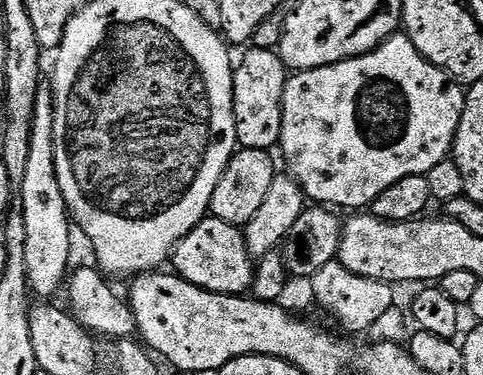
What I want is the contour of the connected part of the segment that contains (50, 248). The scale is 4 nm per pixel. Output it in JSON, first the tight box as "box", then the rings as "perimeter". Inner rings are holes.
{"box":[20,85,72,300],"perimeter":[[[42,85],[36,92],[36,108],[34,109],[34,119],[32,120],[32,144],[28,148],[28,165],[26,171],[24,172],[24,184],[22,185],[20,191],[20,205],[23,208],[24,222],[26,227],[26,251],[25,251],[25,261],[26,261],[26,272],[28,280],[29,291],[36,297],[36,295],[42,297],[39,299],[50,300],[60,288],[63,287],[65,280],[67,279],[70,267],[68,264],[70,262],[70,254],[72,252],[72,240],[70,238],[70,230],[72,231],[72,220],[69,216],[69,210],[66,207],[66,201],[64,200],[64,192],[60,192],[60,180],[56,176],[56,144],[54,143],[54,94],[50,90],[49,85]]]}

